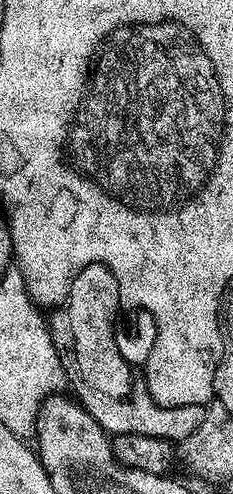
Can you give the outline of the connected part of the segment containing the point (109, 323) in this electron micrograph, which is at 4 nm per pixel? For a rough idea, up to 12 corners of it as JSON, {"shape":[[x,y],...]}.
{"shape":[[119,285],[47,319],[68,390],[110,436],[170,441],[204,421],[160,407],[116,348]]}

